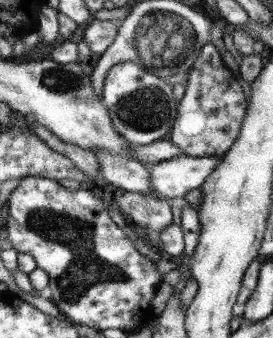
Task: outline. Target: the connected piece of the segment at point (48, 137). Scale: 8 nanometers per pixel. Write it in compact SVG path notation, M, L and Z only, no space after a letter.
M36 121L28 124L27 128L32 130L32 132L42 140L50 150L66 157L75 168L82 172L86 177L93 180L94 177L100 174L98 171L98 162L92 151L88 151L87 149L83 150L77 145L63 142L53 133L50 133L45 127L38 125Z

